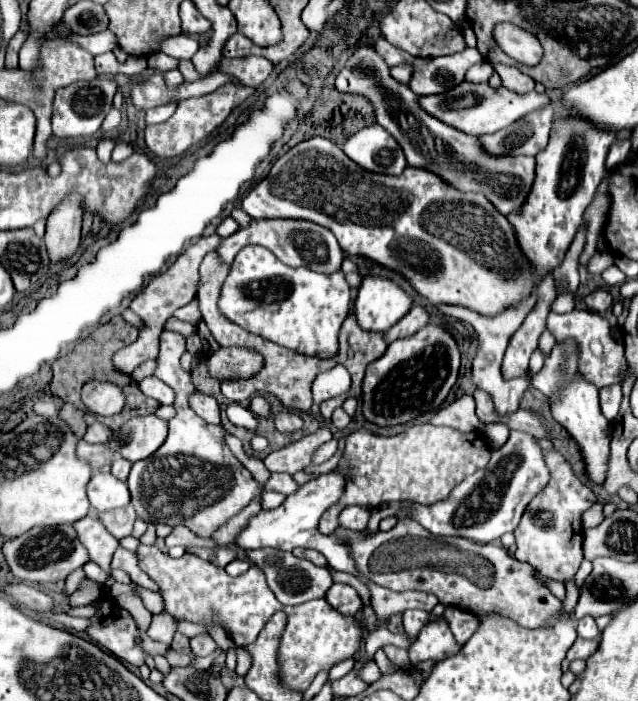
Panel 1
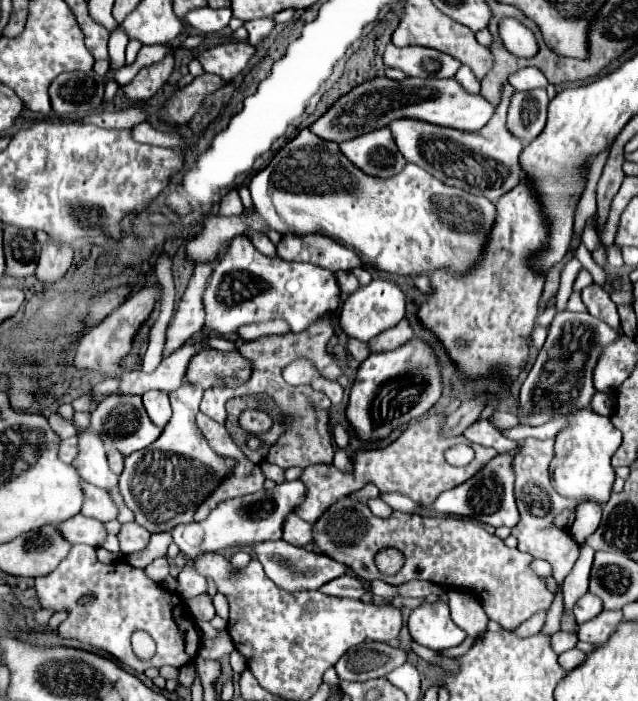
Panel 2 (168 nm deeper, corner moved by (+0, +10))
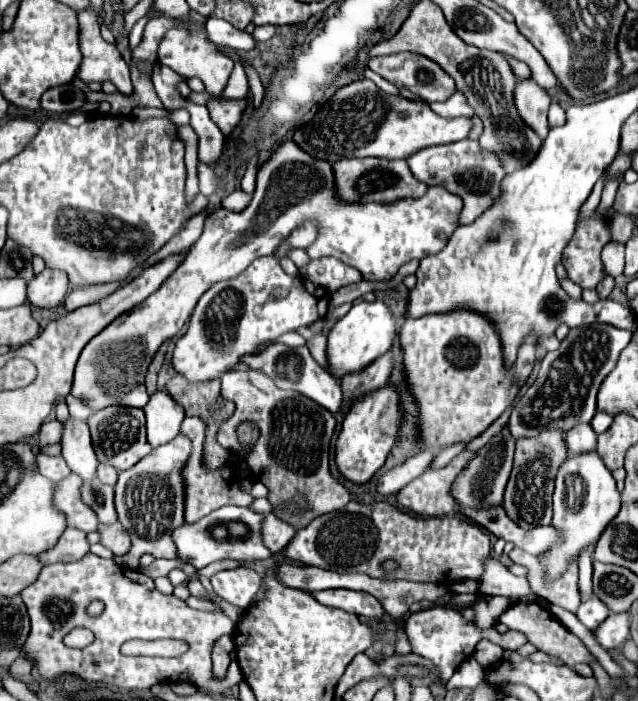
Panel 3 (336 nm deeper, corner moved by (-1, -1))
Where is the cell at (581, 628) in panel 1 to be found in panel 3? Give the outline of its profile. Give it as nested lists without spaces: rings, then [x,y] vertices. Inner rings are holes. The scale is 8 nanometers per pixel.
[[[598,596],[584,600],[576,612],[578,620],[590,630],[596,630],[608,618],[608,614],[610,610],[606,608],[606,604],[602,604],[602,600],[598,600]]]

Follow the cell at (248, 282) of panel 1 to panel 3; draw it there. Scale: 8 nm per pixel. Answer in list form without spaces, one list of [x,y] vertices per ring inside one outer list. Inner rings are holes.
[[[264,256],[262,260],[254,260],[254,264],[250,264],[250,268],[242,272],[242,276],[214,284],[198,300],[186,334],[176,342],[172,364],[180,376],[194,384],[220,378],[224,372],[232,370],[244,354],[256,354],[258,346],[278,340],[284,332],[296,330],[300,326],[310,326],[316,320],[322,320],[328,312],[328,302],[330,294],[326,290],[318,288],[302,276],[288,276],[274,256]]]

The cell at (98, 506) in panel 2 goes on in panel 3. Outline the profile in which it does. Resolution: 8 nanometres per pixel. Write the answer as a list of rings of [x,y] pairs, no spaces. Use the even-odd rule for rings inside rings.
[[[70,472],[66,480],[60,480],[54,488],[54,508],[66,516],[66,526],[78,528],[82,532],[94,532],[98,526],[98,518],[82,500],[78,500],[78,488],[82,480],[78,474]]]

